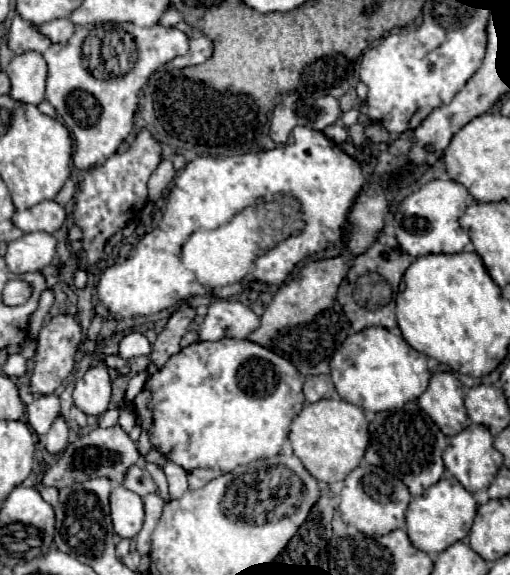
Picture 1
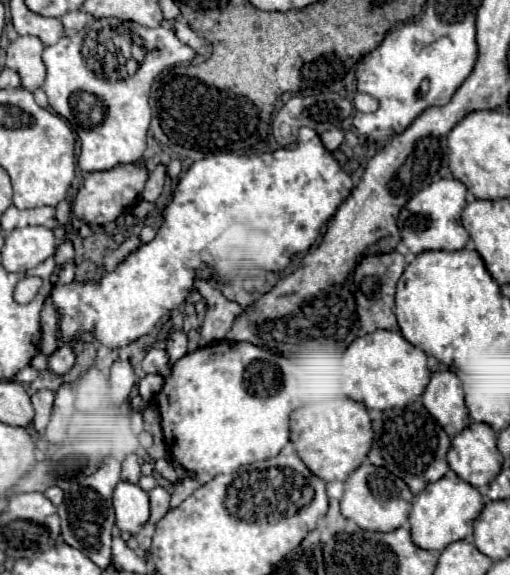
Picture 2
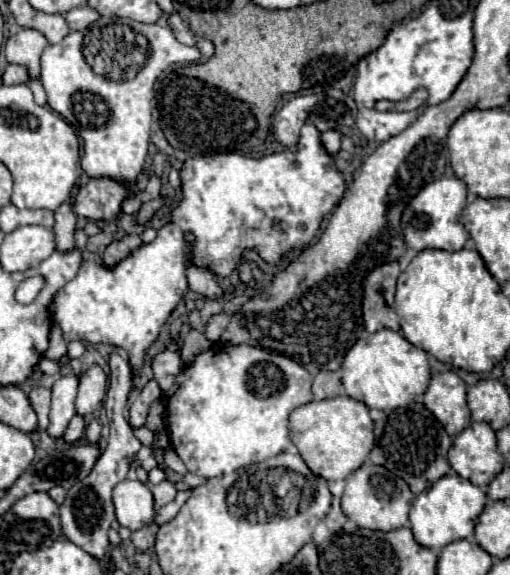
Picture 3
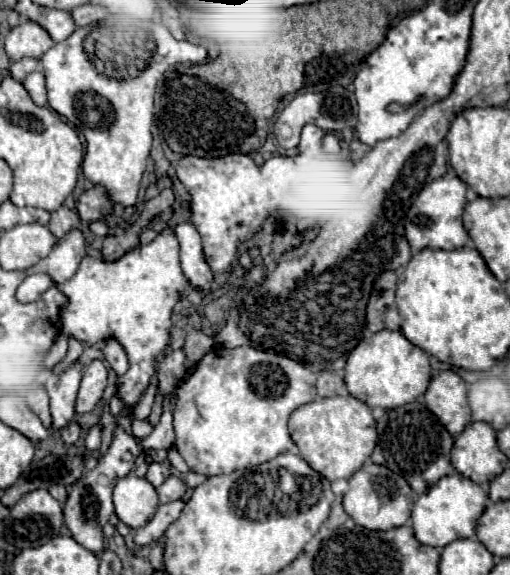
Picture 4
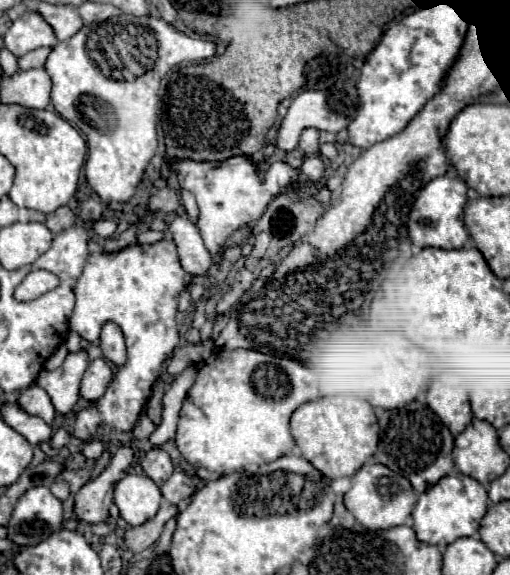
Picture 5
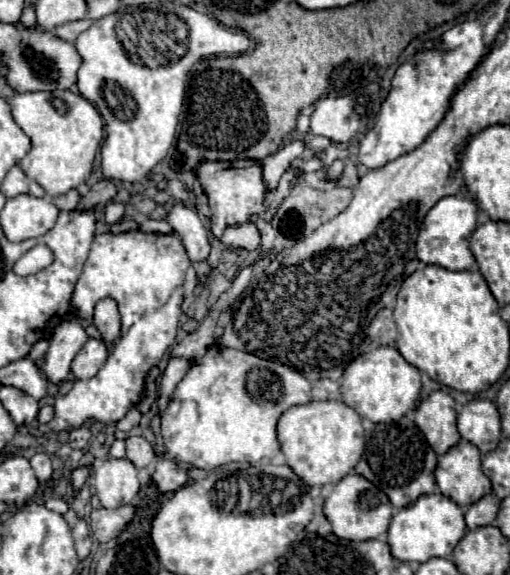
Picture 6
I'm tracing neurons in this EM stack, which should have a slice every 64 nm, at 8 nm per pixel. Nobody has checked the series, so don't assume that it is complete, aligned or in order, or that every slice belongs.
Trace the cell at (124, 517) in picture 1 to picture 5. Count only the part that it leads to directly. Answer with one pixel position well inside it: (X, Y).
(138, 497)

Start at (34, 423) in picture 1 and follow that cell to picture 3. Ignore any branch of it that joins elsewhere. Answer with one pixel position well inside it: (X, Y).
(40, 399)

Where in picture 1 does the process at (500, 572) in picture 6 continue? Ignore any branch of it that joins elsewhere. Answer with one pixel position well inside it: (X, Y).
(497, 529)

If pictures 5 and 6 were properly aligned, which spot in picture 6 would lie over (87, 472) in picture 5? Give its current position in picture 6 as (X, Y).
(68, 452)

